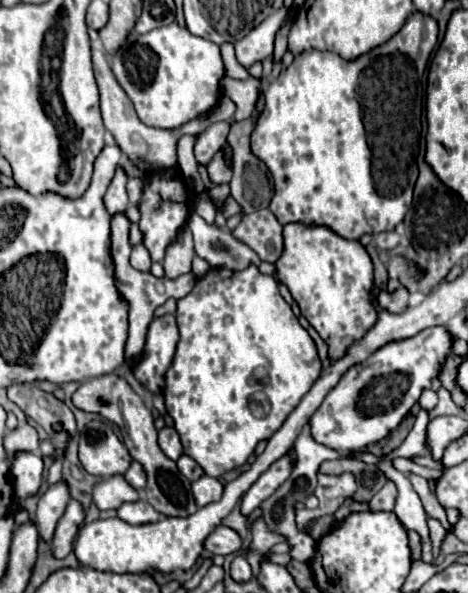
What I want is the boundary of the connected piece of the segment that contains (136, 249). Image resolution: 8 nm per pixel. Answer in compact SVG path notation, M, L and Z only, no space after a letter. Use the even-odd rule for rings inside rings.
M137 244L133 246L133 252L131 252L131 266L137 268L137 270L143 270L147 272L151 268L151 256L147 252L147 248L143 244Z

